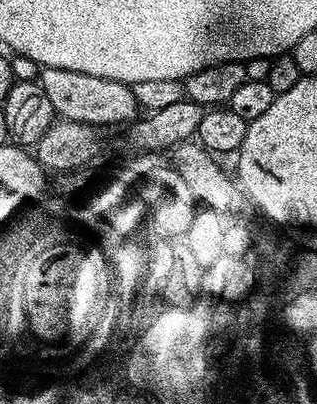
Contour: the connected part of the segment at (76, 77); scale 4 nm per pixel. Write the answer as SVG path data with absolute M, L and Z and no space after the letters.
M48 66L42 67L38 73L38 84L41 88L45 88L49 104L53 104L56 115L62 121L102 128L102 126L115 126L118 122L131 124L136 121L140 113L141 109L134 98L132 87L126 82L105 80L101 76L85 76L85 72L69 72L65 68Z

